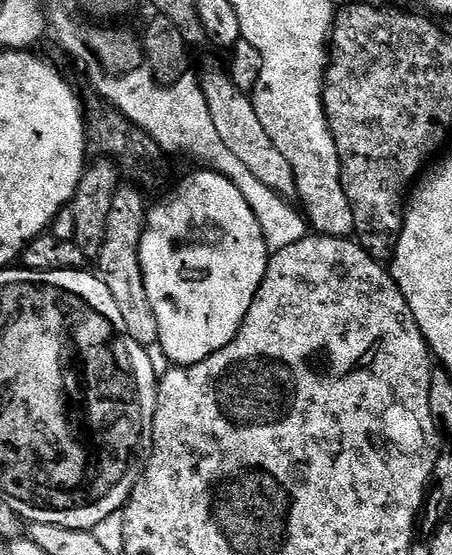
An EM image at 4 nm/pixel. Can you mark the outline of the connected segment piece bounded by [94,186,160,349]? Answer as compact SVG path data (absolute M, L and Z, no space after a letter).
M117 187L114 198L110 202L110 218L106 221L106 239L102 242L100 255L95 257L94 264L97 264L98 275L102 282L106 282L106 287L110 289L110 294L114 294L114 302L118 302L118 311L122 314L122 322L126 322L126 330L134 342L141 344L143 348L151 349L159 341L158 322L154 318L154 310L150 306L150 298L146 298L146 286L144 285L144 275L140 265L140 243L144 233L144 221L148 219L148 208L144 204L144 196L136 188Z

